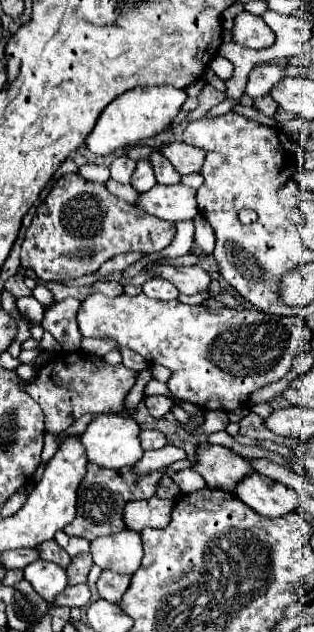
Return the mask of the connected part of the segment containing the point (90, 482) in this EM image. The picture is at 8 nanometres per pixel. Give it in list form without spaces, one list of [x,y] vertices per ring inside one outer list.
[[[90,464],[86,478],[82,480],[82,484],[78,488],[78,514],[72,520],[72,524],[68,524],[64,528],[64,532],[68,536],[86,538],[88,542],[92,542],[98,536],[108,536],[108,534],[116,534],[116,532],[124,530],[126,528],[124,506],[132,500],[144,500],[144,498],[156,496],[156,486],[164,474],[168,474],[166,468],[154,470],[154,472],[148,472],[142,476],[142,474],[136,474],[134,468],[110,470],[110,468]]]

